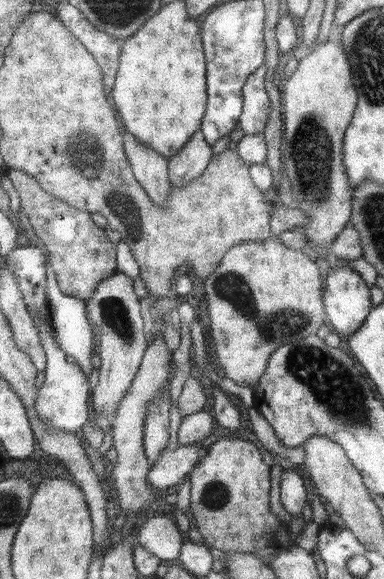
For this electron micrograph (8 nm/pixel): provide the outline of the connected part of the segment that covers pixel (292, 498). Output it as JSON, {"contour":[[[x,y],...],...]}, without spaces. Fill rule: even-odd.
{"contour":[[[283,469],[280,477],[280,500],[293,518],[307,514],[308,501],[304,481],[291,469]]]}

